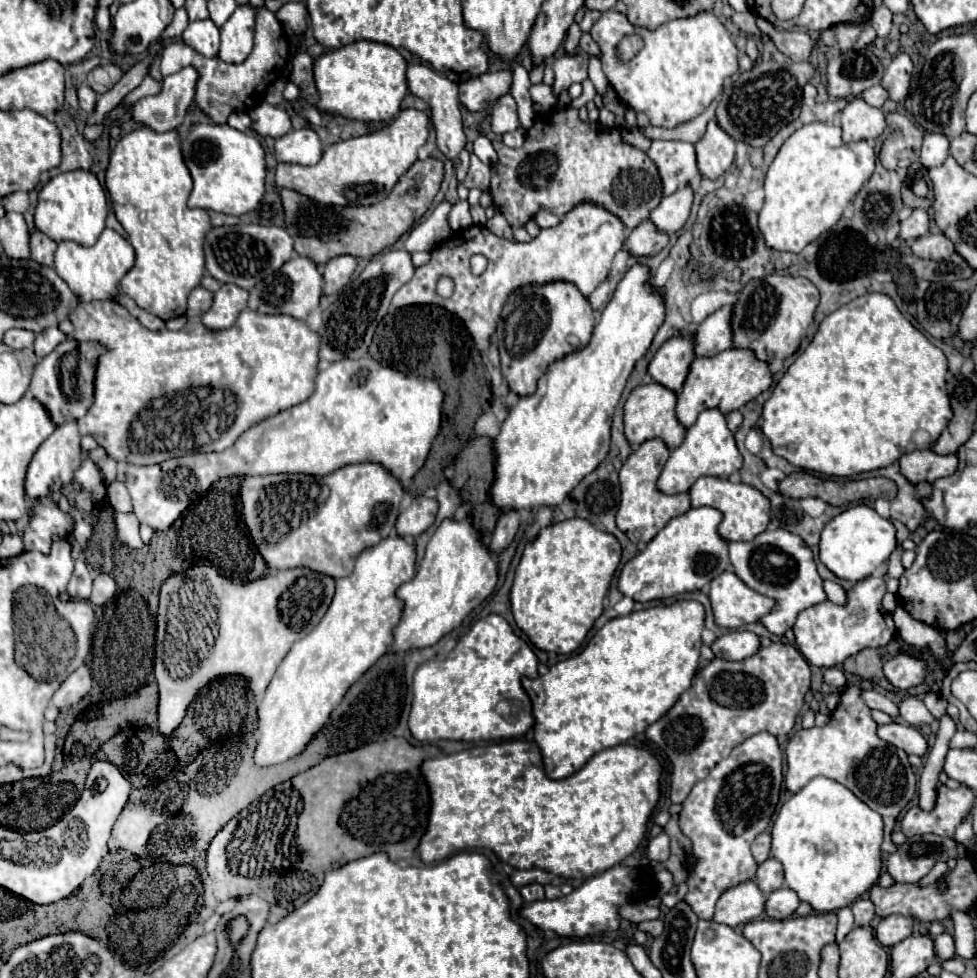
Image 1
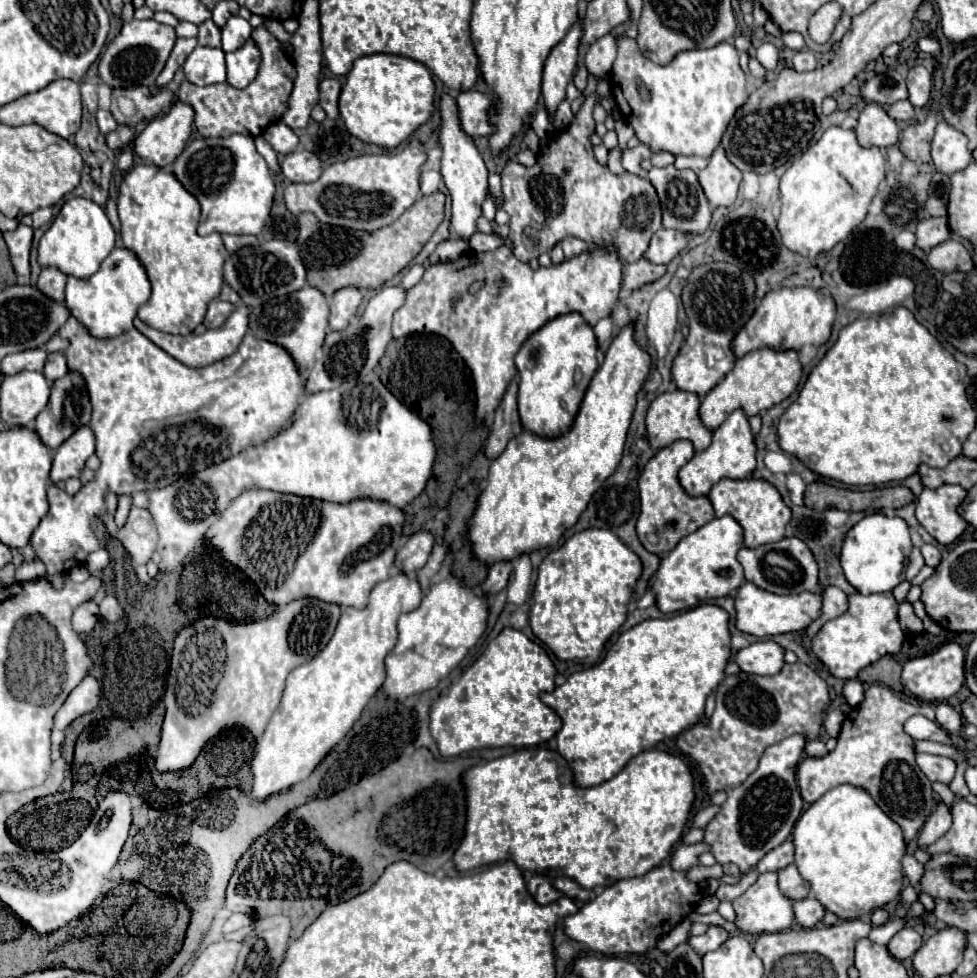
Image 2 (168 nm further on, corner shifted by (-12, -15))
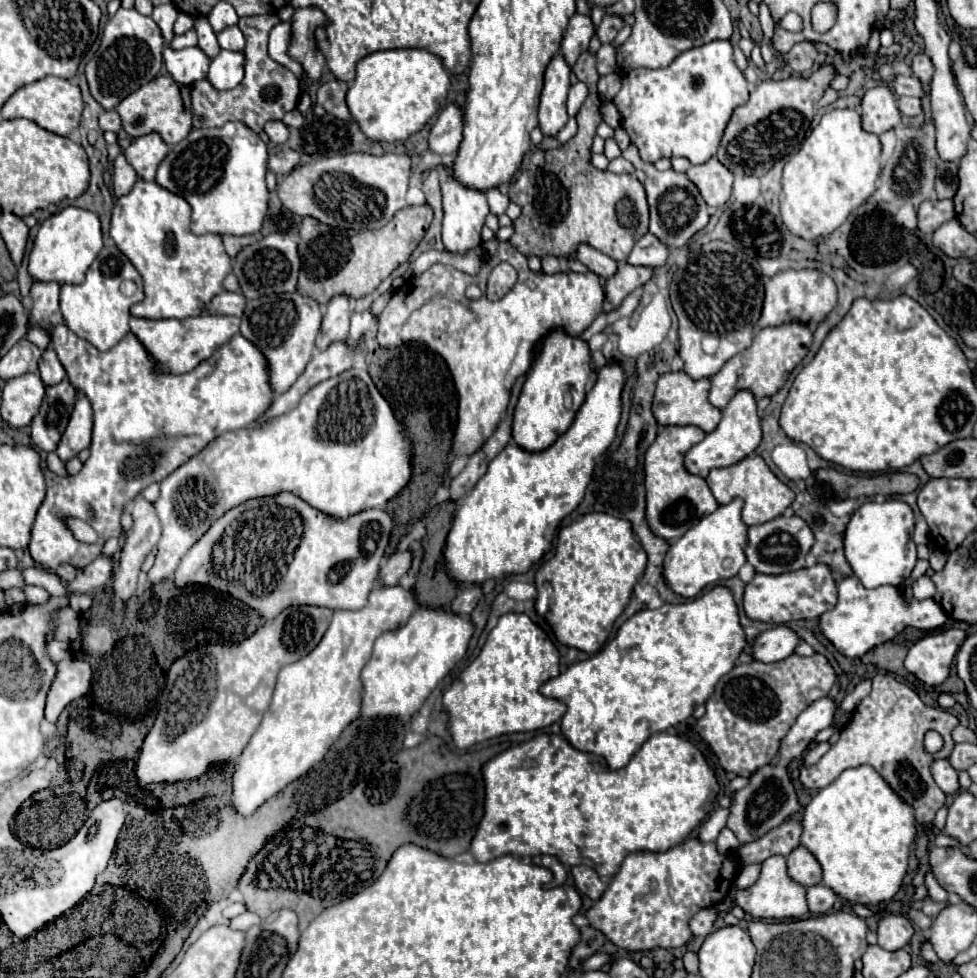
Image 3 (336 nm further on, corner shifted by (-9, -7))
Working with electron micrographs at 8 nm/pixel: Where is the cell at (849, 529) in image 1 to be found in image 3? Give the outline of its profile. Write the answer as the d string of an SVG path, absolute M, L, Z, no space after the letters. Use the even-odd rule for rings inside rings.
M886 500L882 504L866 502L850 518L846 526L844 550L854 574L866 588L878 588L884 584L900 586L908 576L908 542L914 528L912 508L902 500Z

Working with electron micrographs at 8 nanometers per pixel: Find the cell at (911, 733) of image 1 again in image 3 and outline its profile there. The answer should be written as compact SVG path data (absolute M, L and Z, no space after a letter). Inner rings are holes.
M936 760L932 764L932 776L944 794L956 794L960 790L958 772L950 766L948 760Z

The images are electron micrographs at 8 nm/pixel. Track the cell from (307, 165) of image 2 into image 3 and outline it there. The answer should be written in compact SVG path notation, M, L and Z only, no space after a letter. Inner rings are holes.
M284 148L278 154L270 154L270 158L268 158L268 170L274 172L276 176L282 176L282 174L286 176L286 174L290 174L298 166L298 162L300 162L298 152L294 152L290 148Z

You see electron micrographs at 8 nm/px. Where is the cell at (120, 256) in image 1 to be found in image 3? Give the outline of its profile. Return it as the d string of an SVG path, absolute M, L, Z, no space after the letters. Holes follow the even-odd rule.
M106 244L100 250L100 254L96 256L96 260L92 262L92 266L88 268L84 284L62 286L60 310L64 314L66 326L76 336L88 340L98 350L106 352L112 346L116 346L128 334L128 330L130 330L130 326L128 326L130 306L140 302L142 298L144 298L144 288L142 288L142 278L140 278L138 270L132 266L132 262L114 244ZM124 280L132 280L138 286L134 296L124 296L120 292L120 284Z

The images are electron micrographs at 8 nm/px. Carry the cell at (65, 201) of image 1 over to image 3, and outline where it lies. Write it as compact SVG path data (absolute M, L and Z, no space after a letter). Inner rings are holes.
M70 206L42 222L30 252L28 274L34 282L82 284L88 266L94 262L100 250L102 250L102 230L98 216L90 210Z

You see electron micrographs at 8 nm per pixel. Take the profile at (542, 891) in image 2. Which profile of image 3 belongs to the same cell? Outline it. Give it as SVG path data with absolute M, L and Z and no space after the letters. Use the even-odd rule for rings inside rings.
M540 856L540 866L552 870L552 874L554 874L552 886L558 886L558 884L566 882L566 868L564 868L564 864L558 858L554 858L554 856Z

